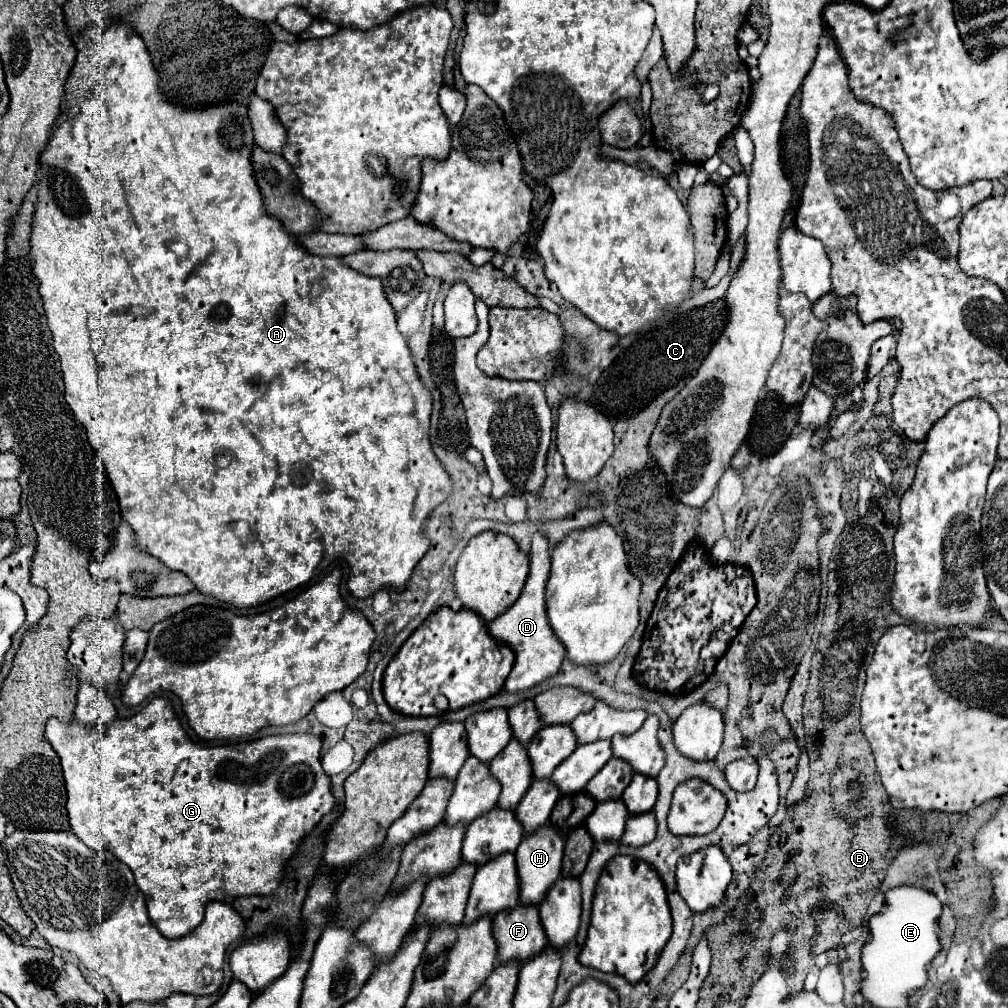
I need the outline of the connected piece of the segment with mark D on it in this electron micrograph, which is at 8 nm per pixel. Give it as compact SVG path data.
M534 533L532 549L530 549L530 575L520 593L520 599L516 599L516 603L504 615L500 615L500 619L494 619L488 625L490 635L498 641L504 641L516 653L514 667L504 685L506 691L514 693L520 689L528 689L528 687L552 677L554 673L558 673L558 669L566 657L564 645L560 643L560 639L556 639L556 633L552 631L552 627L548 623L548 615L546 615L544 593L546 593L548 575L550 575L550 541L544 533Z

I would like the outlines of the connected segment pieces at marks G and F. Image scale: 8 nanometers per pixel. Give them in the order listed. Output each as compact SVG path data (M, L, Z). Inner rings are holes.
M164 697L152 699L140 713L130 719L116 719L106 727L88 727L76 721L68 725L60 723L58 719L48 719L46 723L46 741L54 747L60 757L66 791L68 791L68 817L72 831L92 849L96 851L112 851L122 863L126 863L134 877L138 889L146 897L146 907L152 923L160 929L160 933L168 939L184 937L190 933L202 919L204 919L204 905L208 901L224 901L236 899L244 895L270 895L274 893L286 873L286 863L298 853L304 837L320 823L320 819L334 809L334 797L330 793L330 779L320 765L320 747L322 741L310 733L292 733L292 735L274 735L264 737L254 743L240 743L236 745L238 759L224 759L224 745L222 747L204 747L188 739L180 721L172 713L172 703Z
M512 907L512 911L500 911L500 915L494 917L494 937L498 943L498 961L510 961L520 959L528 961L530 957L538 955L546 947L544 929L540 927L540 913L538 907Z

